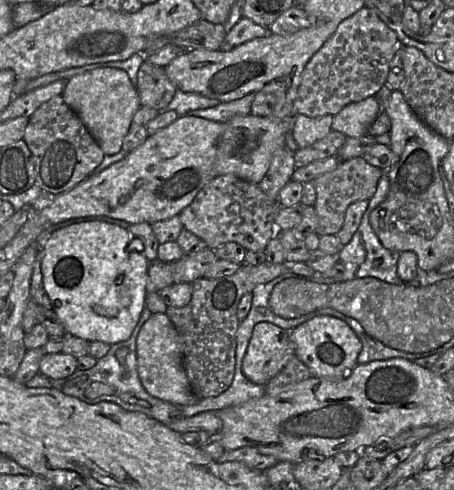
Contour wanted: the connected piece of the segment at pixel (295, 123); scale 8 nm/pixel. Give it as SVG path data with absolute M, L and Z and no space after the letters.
M296 115L292 121L292 135L301 148L306 148L323 139L332 130L332 115L311 118L305 115Z

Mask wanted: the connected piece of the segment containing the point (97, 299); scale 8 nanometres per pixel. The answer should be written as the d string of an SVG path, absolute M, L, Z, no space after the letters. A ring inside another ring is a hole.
M84 221L58 229L48 234L43 230L39 242L44 239L42 258L43 285L60 321L67 333L88 340L110 345L127 341L145 308L150 261L143 252L128 251L130 231L118 225L103 221ZM127 287L131 292L131 303L123 306L120 290Z

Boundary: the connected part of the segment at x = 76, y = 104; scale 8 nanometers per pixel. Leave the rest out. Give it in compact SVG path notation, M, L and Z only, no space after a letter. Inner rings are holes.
M98 68L73 76L66 82L62 97L82 120L105 155L114 155L122 150L123 139L141 106L137 89L126 71Z

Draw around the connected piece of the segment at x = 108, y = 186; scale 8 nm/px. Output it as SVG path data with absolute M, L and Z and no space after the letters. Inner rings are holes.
M189 114L179 116L169 126L147 137L145 142L129 152L125 158L92 174L83 182L62 194L56 195L39 207L41 215L50 224L73 218L106 216L124 220L130 224L147 222L153 224L179 215L214 178L217 145L224 131L224 122L216 122Z

